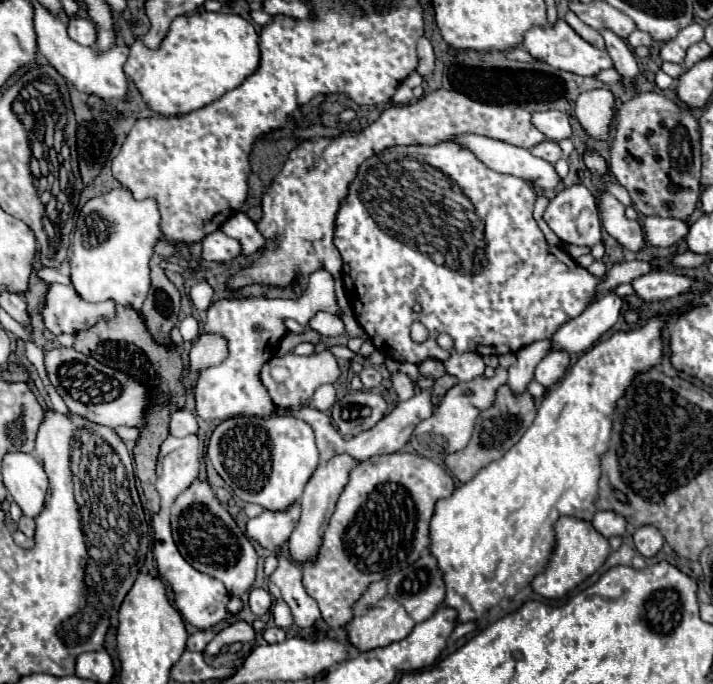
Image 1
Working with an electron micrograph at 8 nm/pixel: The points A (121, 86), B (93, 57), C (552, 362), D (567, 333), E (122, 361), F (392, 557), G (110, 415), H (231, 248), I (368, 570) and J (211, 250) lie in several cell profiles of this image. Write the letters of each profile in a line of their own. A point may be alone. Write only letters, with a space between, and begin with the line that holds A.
A B
C
D
E
F I
G
H J

